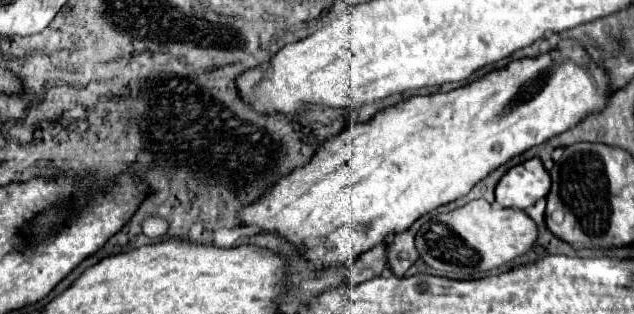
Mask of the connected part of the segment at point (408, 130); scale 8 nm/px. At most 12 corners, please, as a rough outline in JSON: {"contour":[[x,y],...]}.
{"contour":[[575,40],[345,128],[243,224],[345,264],[605,106]]}

